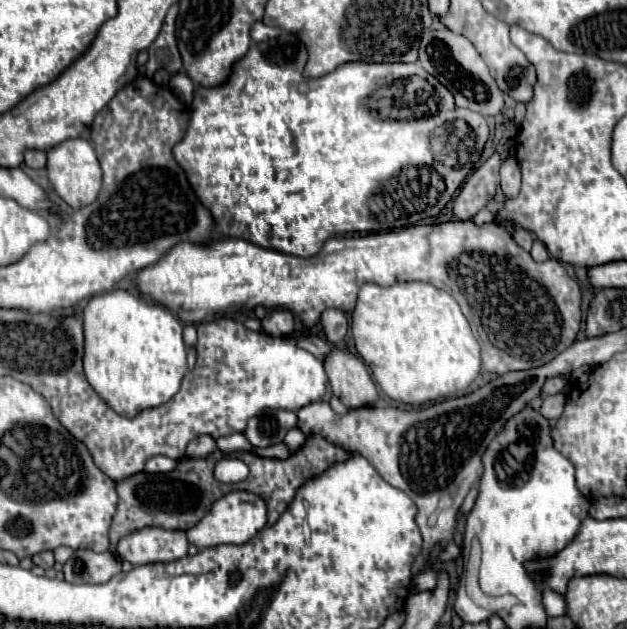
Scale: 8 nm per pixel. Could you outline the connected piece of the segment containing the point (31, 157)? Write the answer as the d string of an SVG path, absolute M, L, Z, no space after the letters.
M29 149L25 151L25 165L31 167L31 169L43 169L47 163L47 157L43 151L35 151L35 149Z

